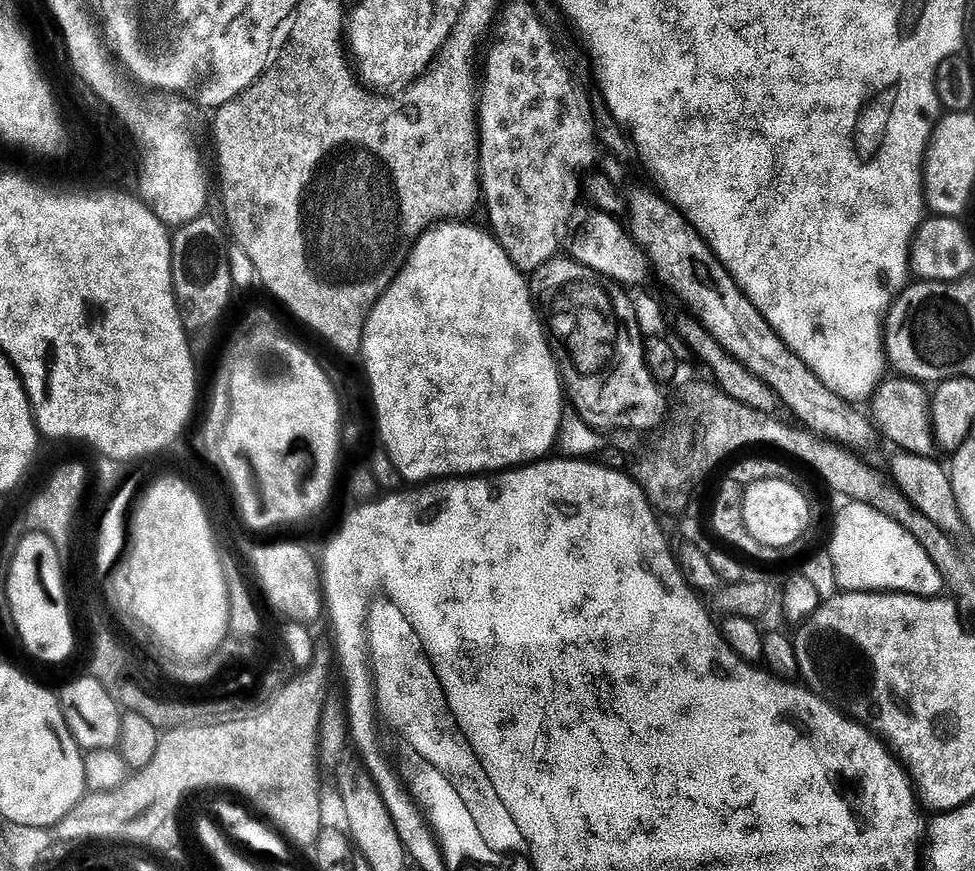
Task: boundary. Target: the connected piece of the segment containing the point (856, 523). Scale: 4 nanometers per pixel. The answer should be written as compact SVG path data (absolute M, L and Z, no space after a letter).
M848 502L843 506L845 508L834 517L838 530L830 532L862 536L862 542L866 542L866 574L874 574L872 578L882 582L876 586L866 586L866 592L904 592L907 596L936 598L945 591L942 574L938 566L930 562L930 554L926 554L920 543L906 534L898 522L865 504Z

